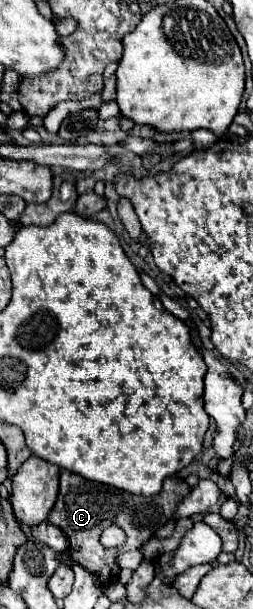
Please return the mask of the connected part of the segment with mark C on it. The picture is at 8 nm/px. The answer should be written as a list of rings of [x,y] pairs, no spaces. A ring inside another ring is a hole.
[[[63,469],[61,471],[61,489],[59,489],[59,495],[57,495],[49,521],[59,525],[63,529],[63,533],[67,535],[69,555],[71,555],[73,563],[89,569],[95,575],[99,587],[105,589],[119,581],[121,567],[117,563],[117,555],[131,551],[131,549],[139,549],[143,543],[147,543],[157,533],[159,527],[163,527],[167,521],[173,521],[177,505],[181,503],[181,499],[187,493],[189,493],[189,485],[177,475],[167,477],[163,481],[161,493],[157,493],[153,497],[139,497],[139,495],[133,495],[133,493],[127,493],[127,491],[121,491],[115,487],[87,481],[81,475]],[[109,525],[119,525],[127,533],[127,541],[123,547],[119,547],[119,549],[101,547],[99,535]]]

